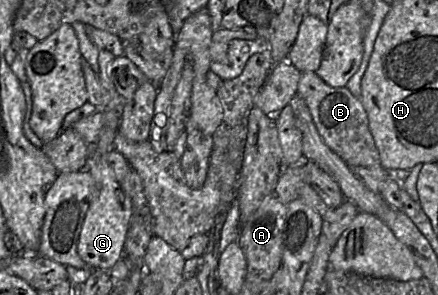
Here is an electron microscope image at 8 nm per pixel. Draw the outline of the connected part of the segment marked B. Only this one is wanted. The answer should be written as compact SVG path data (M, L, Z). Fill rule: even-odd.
M305 71L298 83L297 96L308 106L324 143L349 166L380 166L380 155L369 129L367 113L362 102L347 87L332 87L315 71Z

